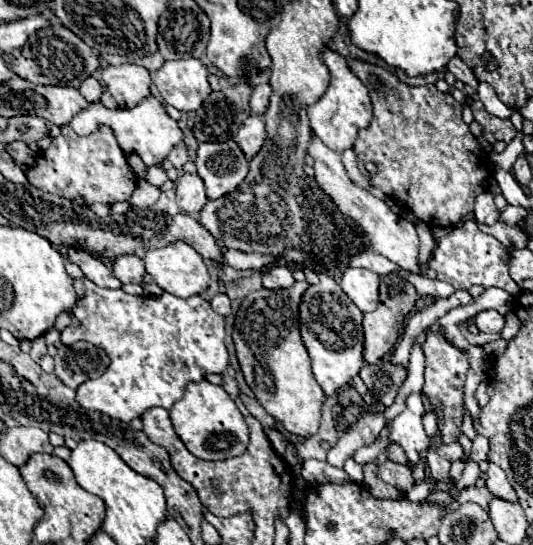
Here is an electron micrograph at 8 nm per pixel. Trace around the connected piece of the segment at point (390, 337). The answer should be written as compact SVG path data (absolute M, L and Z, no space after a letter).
M390 273L380 277L380 301L374 313L364 313L364 359L366 363L378 363L384 355L392 351L400 337L400 329L404 327L408 315L414 311L416 289L408 283L400 273Z

